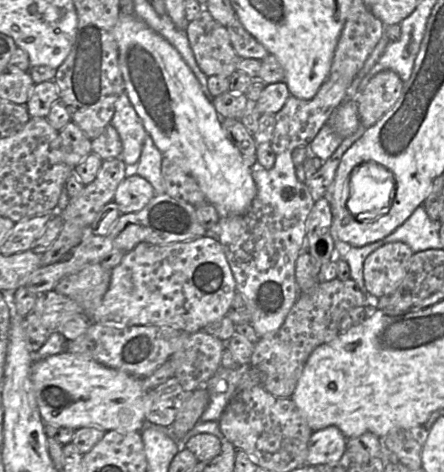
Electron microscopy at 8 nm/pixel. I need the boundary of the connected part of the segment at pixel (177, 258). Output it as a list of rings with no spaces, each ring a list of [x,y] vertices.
[[[205,235],[194,240],[165,245],[139,245],[127,252],[121,262],[112,269],[110,286],[101,305],[94,311],[85,311],[74,300],[54,290],[40,294],[33,311],[49,331],[57,331],[62,320],[71,315],[86,313],[92,322],[113,328],[155,325],[194,333],[225,317],[232,309],[236,292],[236,281],[222,245]]]

